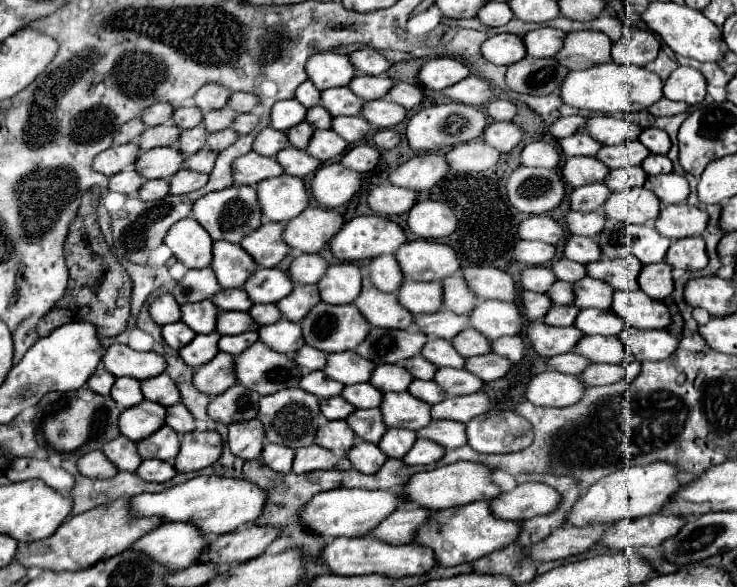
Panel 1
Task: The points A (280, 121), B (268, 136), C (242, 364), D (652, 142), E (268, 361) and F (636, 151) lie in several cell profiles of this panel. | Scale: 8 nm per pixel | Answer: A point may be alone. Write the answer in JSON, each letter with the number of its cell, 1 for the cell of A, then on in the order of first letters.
{"A":1,"B":2,"C":3,"D":4,"E":3,"F":5}

